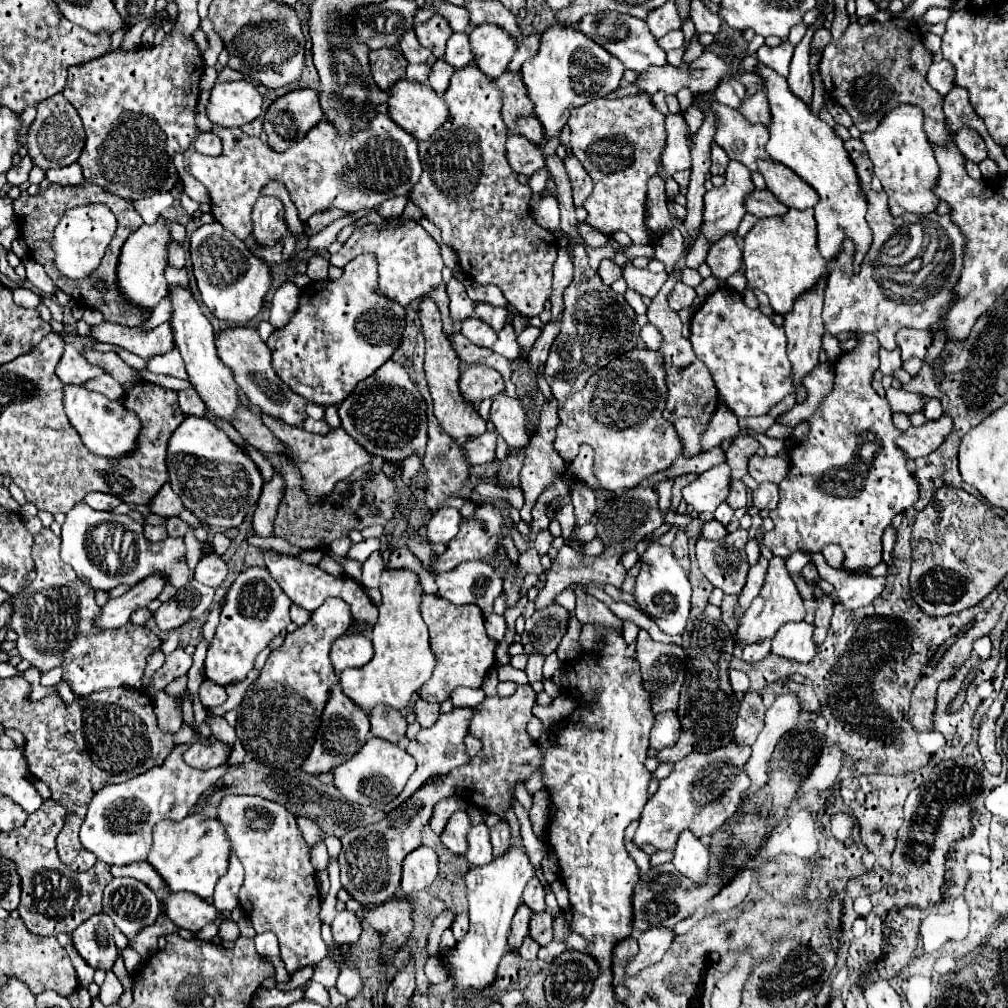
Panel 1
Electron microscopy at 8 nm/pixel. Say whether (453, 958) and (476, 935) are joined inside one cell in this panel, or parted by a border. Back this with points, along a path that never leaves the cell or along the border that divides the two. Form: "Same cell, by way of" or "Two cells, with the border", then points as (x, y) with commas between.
Same cell, by way of (468, 952)

